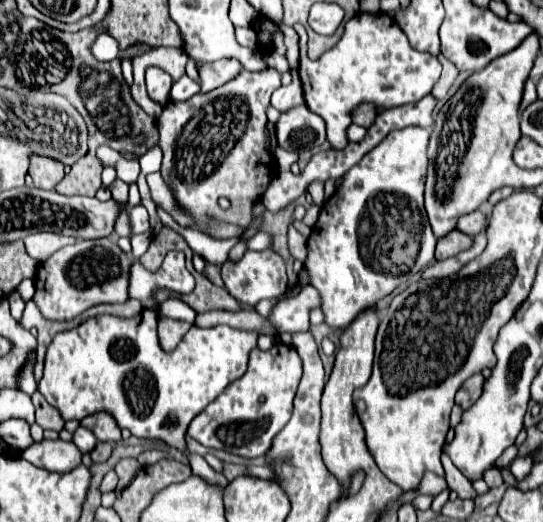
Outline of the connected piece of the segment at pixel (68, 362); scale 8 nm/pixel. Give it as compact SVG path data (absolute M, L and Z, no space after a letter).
M142 310L130 320L100 314L72 330L60 332L48 346L44 376L38 382L38 390L54 408L58 408L64 420L82 420L94 412L106 410L116 418L120 428L128 428L138 438L160 438L178 450L186 450L184 434L188 424L204 406L214 402L218 394L246 372L248 352L254 348L258 334L228 326L192 326L176 350L164 352L158 344L156 322L158 314L154 310Z

